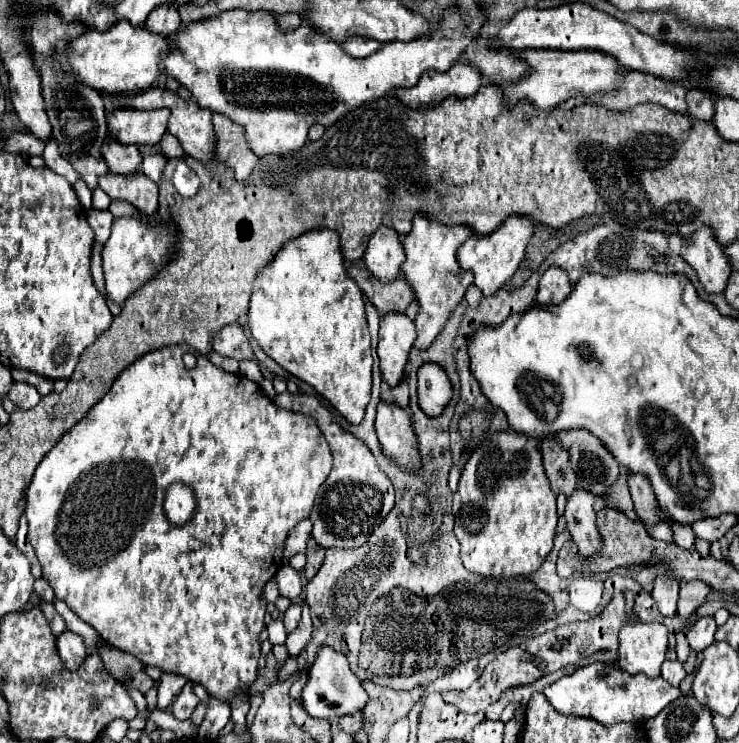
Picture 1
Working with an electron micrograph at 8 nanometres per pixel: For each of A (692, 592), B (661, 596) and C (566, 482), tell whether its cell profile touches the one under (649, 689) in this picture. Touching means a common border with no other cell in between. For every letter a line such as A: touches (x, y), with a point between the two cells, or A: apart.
A: apart
B: apart
C: apart

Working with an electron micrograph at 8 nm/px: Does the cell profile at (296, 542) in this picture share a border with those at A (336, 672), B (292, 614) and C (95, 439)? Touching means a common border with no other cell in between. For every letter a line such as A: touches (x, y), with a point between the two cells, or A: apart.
A: apart
B: apart
C: touches (287, 536)

